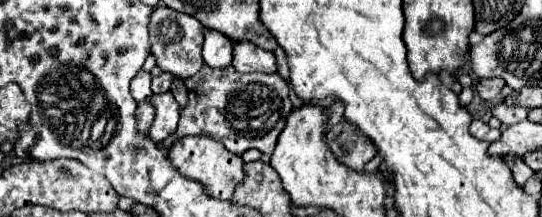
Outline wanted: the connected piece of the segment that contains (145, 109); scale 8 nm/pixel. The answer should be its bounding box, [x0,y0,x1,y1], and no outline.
[135,103,155,135]

